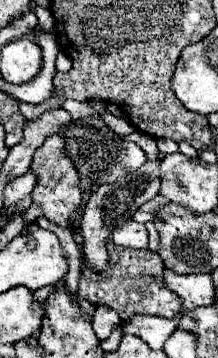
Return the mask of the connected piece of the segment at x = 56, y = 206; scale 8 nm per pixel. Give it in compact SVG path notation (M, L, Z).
M63 132L47 138L43 142L43 148L39 148L39 152L35 152L35 160L31 164L31 170L37 176L37 188L33 190L33 204L43 208L43 216L49 218L55 224L73 228L73 222L69 220L79 204L81 204L81 192L79 192L79 174L75 172L75 164L71 164L71 160L67 160L67 156L63 156L63 144L65 144L67 136L63 136Z

